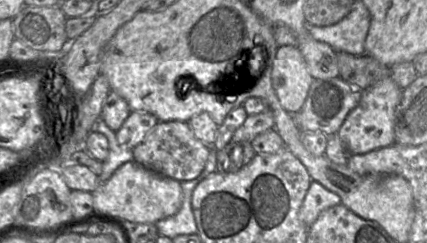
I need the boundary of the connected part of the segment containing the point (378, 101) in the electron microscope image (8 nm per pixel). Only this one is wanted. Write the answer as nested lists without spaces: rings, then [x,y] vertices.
[[[387,76],[361,91],[359,104],[347,115],[337,132],[351,154],[365,154],[395,143],[395,112],[401,101],[402,89]]]

